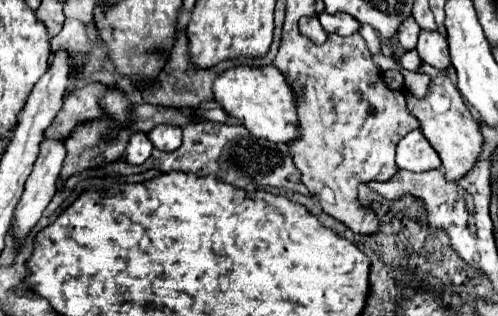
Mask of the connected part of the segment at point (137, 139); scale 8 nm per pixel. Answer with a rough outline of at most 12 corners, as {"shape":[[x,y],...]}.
{"shape":[[136,132],[126,148],[126,162],[140,166],[152,154],[152,142]]}

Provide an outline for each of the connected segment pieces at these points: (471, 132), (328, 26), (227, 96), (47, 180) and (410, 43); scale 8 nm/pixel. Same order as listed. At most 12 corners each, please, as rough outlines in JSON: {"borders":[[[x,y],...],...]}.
{"borders":[[[452,76],[432,78],[408,110],[448,180],[476,164],[482,134]],[[320,12],[318,20],[326,32],[340,36],[360,26],[344,12]],[[276,66],[226,70],[216,102],[248,132],[298,138],[298,94]],[[44,140],[14,208],[20,250],[56,194],[64,142]],[[408,18],[398,30],[404,50],[414,50],[420,26]]]}

